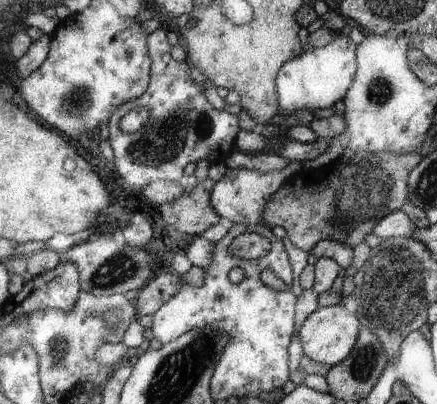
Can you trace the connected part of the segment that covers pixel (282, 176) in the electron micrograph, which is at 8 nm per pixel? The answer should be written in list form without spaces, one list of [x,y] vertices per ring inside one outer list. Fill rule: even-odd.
[[[291,161],[283,170],[272,172],[260,172],[259,170],[227,170],[223,177],[213,186],[210,194],[211,205],[219,216],[227,218],[235,225],[265,225],[263,222],[263,208],[271,200],[271,196],[296,173],[303,170],[301,161]]]

